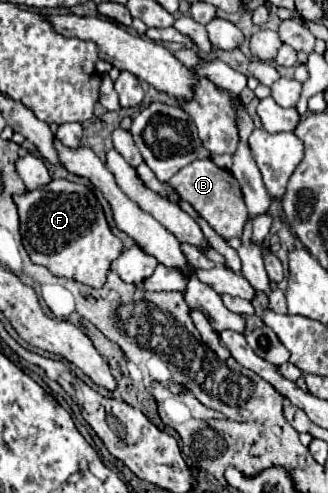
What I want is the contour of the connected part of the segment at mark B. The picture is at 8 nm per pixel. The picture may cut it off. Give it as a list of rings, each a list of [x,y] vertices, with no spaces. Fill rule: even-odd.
[[[198,159],[198,161],[182,167],[170,179],[170,185],[178,191],[178,195],[184,201],[188,201],[200,213],[200,217],[204,217],[210,223],[210,227],[220,237],[224,237],[224,239],[242,237],[244,221],[248,217],[248,209],[244,205],[244,197],[242,197],[240,185],[238,185],[238,181],[234,181],[234,175],[230,171],[220,169],[210,159]]]

